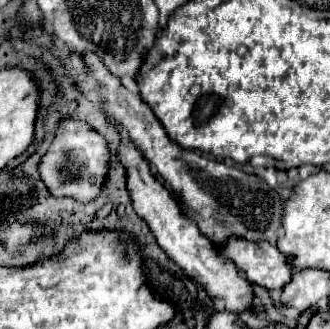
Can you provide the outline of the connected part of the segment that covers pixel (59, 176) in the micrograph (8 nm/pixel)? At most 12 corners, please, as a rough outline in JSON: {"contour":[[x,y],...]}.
{"contour":[[62,119],[38,171],[52,197],[94,201],[108,141]]}

